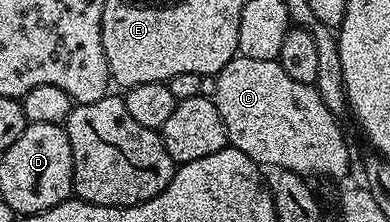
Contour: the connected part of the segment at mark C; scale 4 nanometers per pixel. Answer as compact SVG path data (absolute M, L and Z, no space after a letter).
M235 55L230 62L226 62L226 66L222 66L222 70L215 73L216 93L214 99L218 106L218 114L222 114L222 122L226 126L226 134L228 135L228 143L233 148L242 150L242 154L249 156L254 163L261 166L269 164L272 170L283 170L285 172L298 172L305 178L313 178L312 176L329 176L332 180L340 180L348 172L348 167L352 164L352 156L348 153L348 140L344 137L344 132L340 129L337 117L322 102L319 92L311 84L303 84L302 82L294 82L294 78L290 78L290 74L286 74L286 70L282 70L279 60L259 60L258 58L246 58L242 55Z

